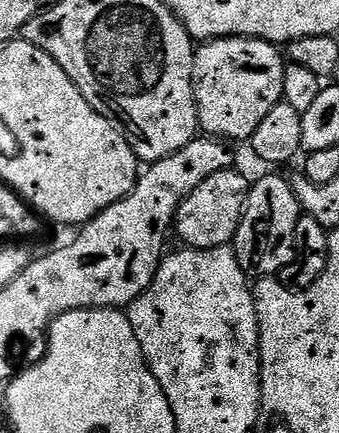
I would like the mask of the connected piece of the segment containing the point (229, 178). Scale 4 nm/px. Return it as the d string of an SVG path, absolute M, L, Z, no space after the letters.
M232 166L229 168L222 168L221 170L217 170L217 174L212 174L210 178L205 178L205 182L201 182L201 186L197 186L197 190L193 190L193 194L189 194L185 198L185 202L181 202L181 206L177 210L177 214L175 215L175 222L173 225L174 235L179 235L182 242L186 247L189 248L225 248L228 247L234 241L235 235L237 234L237 230L241 226L241 218L245 214L245 206L247 205L247 199L249 198L249 194L251 193L251 185L252 181L250 179L246 180L245 177L242 176L241 173L238 172L238 167Z

